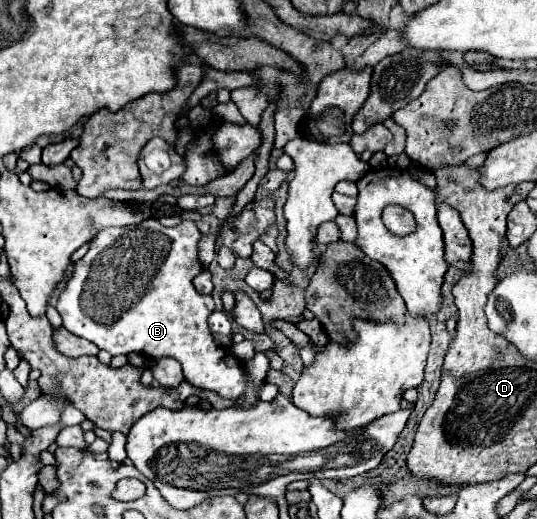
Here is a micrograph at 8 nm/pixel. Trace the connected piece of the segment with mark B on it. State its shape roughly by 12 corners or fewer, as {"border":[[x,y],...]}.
{"border":[[105,228],[59,296],[111,356],[175,358],[237,400],[247,378],[193,288],[201,232]]}

